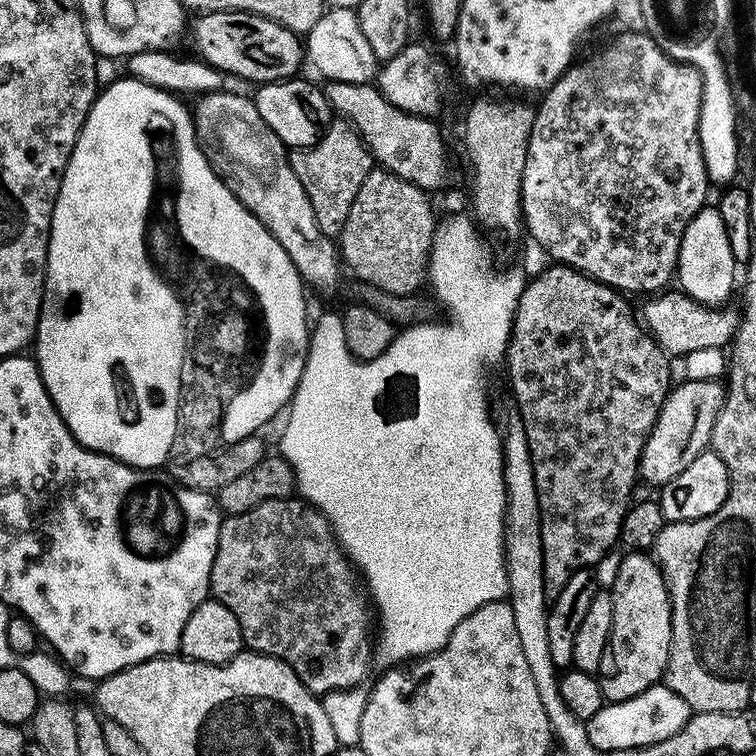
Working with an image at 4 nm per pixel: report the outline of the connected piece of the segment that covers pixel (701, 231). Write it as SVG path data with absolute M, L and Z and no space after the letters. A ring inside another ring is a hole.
M705 206L686 226L680 243L680 257L676 263L679 287L700 304L720 306L732 292L732 283L738 280L738 262L730 254L730 242L726 238L726 226L722 226L719 207Z

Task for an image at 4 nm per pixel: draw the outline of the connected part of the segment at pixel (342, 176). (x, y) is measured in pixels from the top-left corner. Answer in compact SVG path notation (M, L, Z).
M336 118L324 129L320 141L312 148L293 148L289 151L288 161L298 174L298 182L306 190L306 198L310 198L310 206L314 206L314 218L318 218L318 230L322 234L339 237L374 160L369 155L368 147L356 129L344 118Z

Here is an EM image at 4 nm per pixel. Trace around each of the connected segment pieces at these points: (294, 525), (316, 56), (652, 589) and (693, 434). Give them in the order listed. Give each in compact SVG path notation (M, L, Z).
M300 498L268 500L237 516L225 515L220 522L218 546L214 554L208 586L211 595L218 602L222 602L226 610L231 610L234 618L238 618L238 626L242 626L245 649L261 652L263 656L273 656L286 662L290 670L298 674L298 678L313 694L342 692L346 688L363 685L363 680L368 676L368 667L374 664L374 612L370 607L370 596L367 591L359 592L359 588L362 588L362 577L359 571L341 548L339 540L336 539L336 533L332 531L330 521L311 504Z
M329 7L322 18L306 34L306 56L322 75L325 81L337 80L356 84L369 83L378 71L378 61L370 42L358 26L355 11L350 8Z
M632 550L628 557L616 568L616 577L612 580L610 591L614 602L614 622L612 623L612 639L610 651L604 657L598 673L600 689L605 701L626 702L626 698L634 698L642 694L648 688L661 683L664 671L670 658L670 646L672 645L672 599L668 597L668 587L664 581L664 575L660 565L651 555L640 550Z
M684 378L681 381L677 388L675 385L674 390L669 391L668 396L662 402L662 410L658 414L658 418L644 443L644 449L640 455L640 471L638 473L639 479L643 483L645 480L648 484L659 486L670 482L670 478L675 478L678 474L682 474L682 470L686 470L686 466L690 466L690 462L694 462L694 458L698 458L698 454L705 452L711 445L714 422L724 405L725 385L719 379L694 381Z

